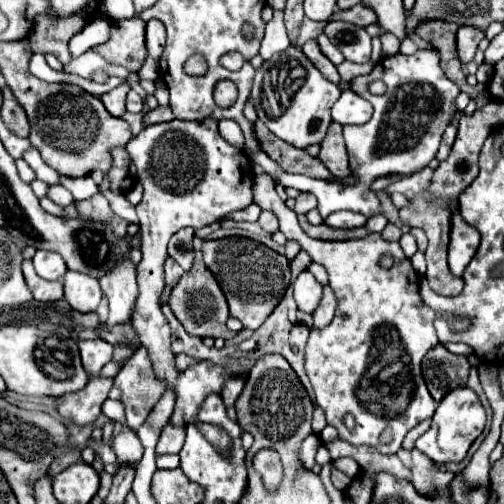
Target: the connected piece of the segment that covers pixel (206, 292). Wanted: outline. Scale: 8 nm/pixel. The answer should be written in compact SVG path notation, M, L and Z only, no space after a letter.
M197 236L193 239L193 248L195 248L195 264L189 272L183 274L181 282L177 284L177 288L171 291L171 298L169 298L169 306L173 310L173 314L177 316L177 320L185 326L187 334L191 336L211 336L211 338L223 338L223 340L231 340L235 338L239 332L231 332L225 326L225 320L229 316L229 312L223 312L223 292L217 284L217 280L213 278L213 274L207 270L207 266L203 261L203 254L201 251L203 240Z

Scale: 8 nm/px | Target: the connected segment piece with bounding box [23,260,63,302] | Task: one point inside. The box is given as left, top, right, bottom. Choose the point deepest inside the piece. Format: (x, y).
(43, 290)

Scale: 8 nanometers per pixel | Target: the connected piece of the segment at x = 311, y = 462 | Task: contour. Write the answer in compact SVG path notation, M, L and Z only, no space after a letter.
M311 434L311 436L307 436L307 438L303 440L301 450L299 450L299 458L301 458L303 468L311 470L311 468L315 466L315 454L317 454L319 446L321 446L321 438L315 436L315 434Z

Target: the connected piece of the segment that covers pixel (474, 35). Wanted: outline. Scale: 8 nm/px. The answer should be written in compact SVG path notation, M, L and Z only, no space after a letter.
M459 26L459 30L457 30L457 52L459 52L459 60L463 64L473 60L477 44L483 38L485 38L483 30L477 30L475 26Z

